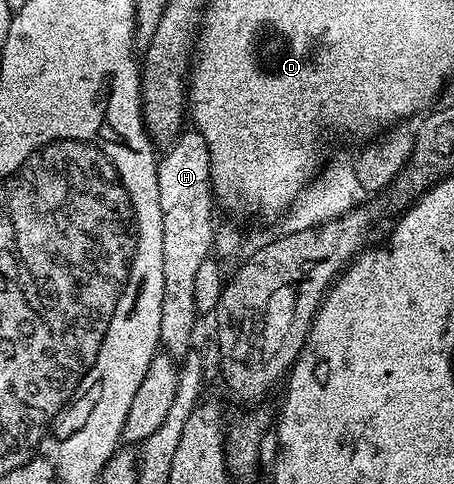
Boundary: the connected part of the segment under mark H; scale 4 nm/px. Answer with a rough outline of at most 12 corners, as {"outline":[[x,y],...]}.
{"outline":[[184,130],[157,186],[165,274],[159,343],[191,349],[193,282],[212,255],[211,155]]}

